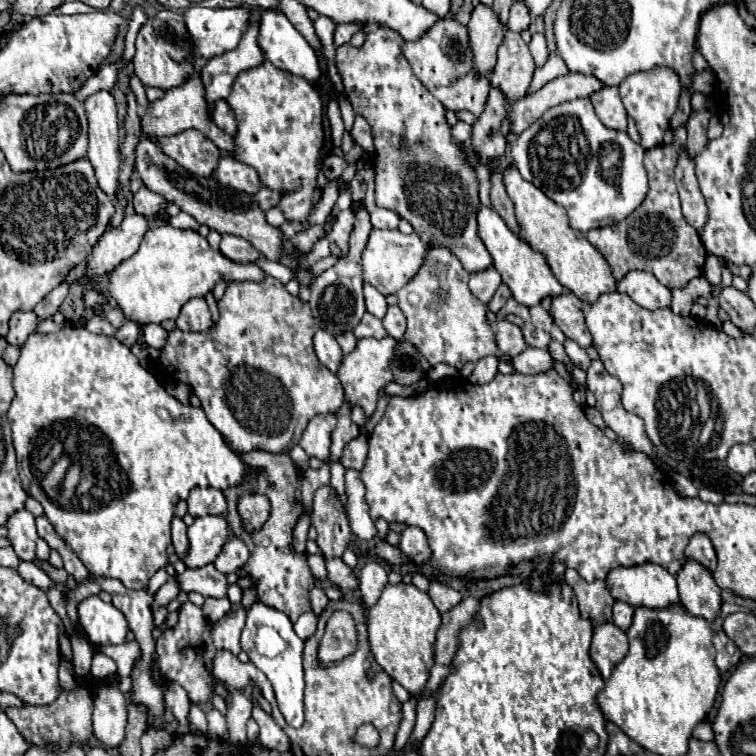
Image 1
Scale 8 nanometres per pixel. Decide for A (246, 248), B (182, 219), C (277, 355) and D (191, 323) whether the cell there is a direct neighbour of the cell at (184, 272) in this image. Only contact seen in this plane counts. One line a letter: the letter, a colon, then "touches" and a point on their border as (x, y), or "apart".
A: touches (232, 259)
B: touches (181, 228)
C: touches (247, 280)
D: touches (186, 303)

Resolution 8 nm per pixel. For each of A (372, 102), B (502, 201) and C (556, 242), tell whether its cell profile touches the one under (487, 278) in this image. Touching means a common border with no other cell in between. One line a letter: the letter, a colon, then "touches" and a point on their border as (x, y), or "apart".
A: touches (481, 271)
B: apart
C: apart

